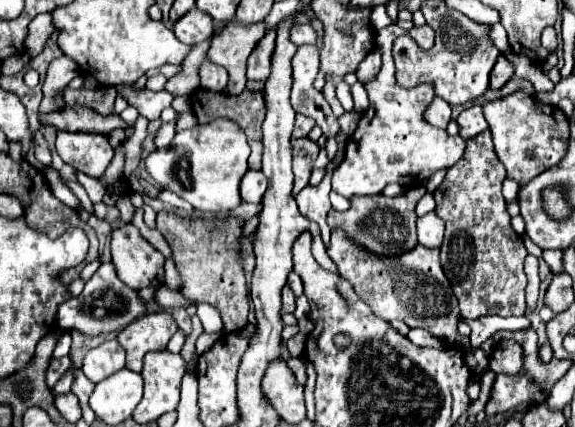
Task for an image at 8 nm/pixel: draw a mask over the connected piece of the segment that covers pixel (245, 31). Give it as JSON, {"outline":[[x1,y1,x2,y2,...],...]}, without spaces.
{"outline":[[231,21,225,29,213,35,207,59,223,65,229,73,229,83,223,93,239,95,245,89,245,63,257,41,265,35,265,25,239,25]]}

